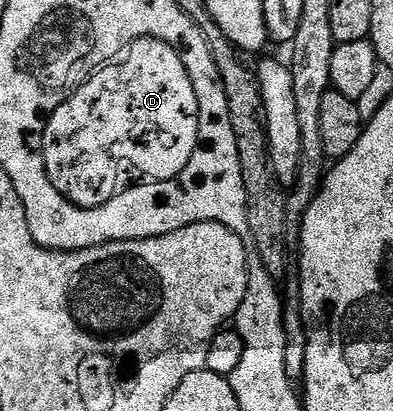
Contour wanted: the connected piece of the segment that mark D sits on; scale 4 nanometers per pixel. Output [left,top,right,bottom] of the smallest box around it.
[43,38,199,208]

